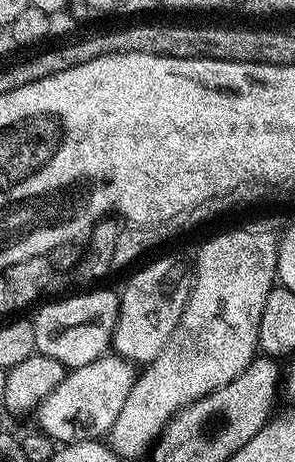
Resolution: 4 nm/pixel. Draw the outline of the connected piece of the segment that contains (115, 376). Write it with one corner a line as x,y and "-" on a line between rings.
104,355
93,363
85,363
85,367
70,370
67,377
61,379
61,383
57,383
57,387
53,387
53,391
49,391
40,403
38,428
60,446
106,438
106,433
108,436
114,430
121,407
125,407
125,399
129,399
129,391
137,376
131,369
132,366
122,357

